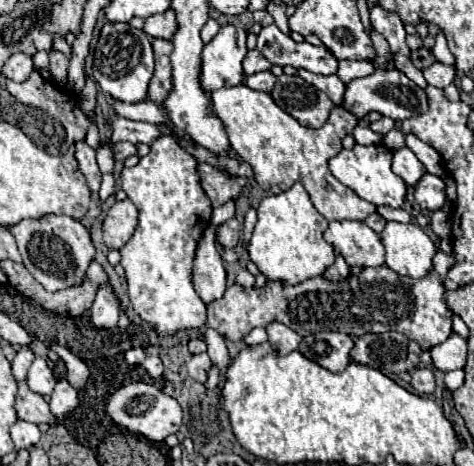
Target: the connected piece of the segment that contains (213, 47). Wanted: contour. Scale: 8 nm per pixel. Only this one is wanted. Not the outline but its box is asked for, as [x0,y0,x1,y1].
[201,25,247,93]

